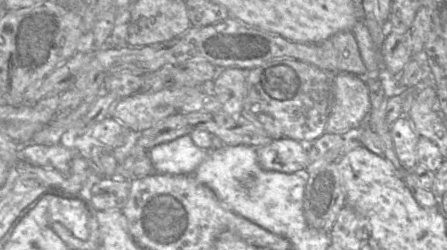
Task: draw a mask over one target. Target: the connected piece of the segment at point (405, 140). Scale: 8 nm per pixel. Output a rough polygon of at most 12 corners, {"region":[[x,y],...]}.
{"region":[[402,115],[390,126],[401,166],[418,165],[419,136],[408,117]]}

